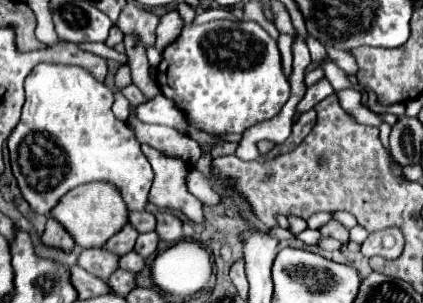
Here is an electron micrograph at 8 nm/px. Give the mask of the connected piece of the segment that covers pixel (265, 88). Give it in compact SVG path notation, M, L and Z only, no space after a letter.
M220 19L204 25L186 25L182 35L162 51L162 61L156 67L156 81L168 99L186 115L190 127L210 135L244 133L248 127L266 121L280 113L290 97L290 83L282 73L282 61L276 41L254 21Z

